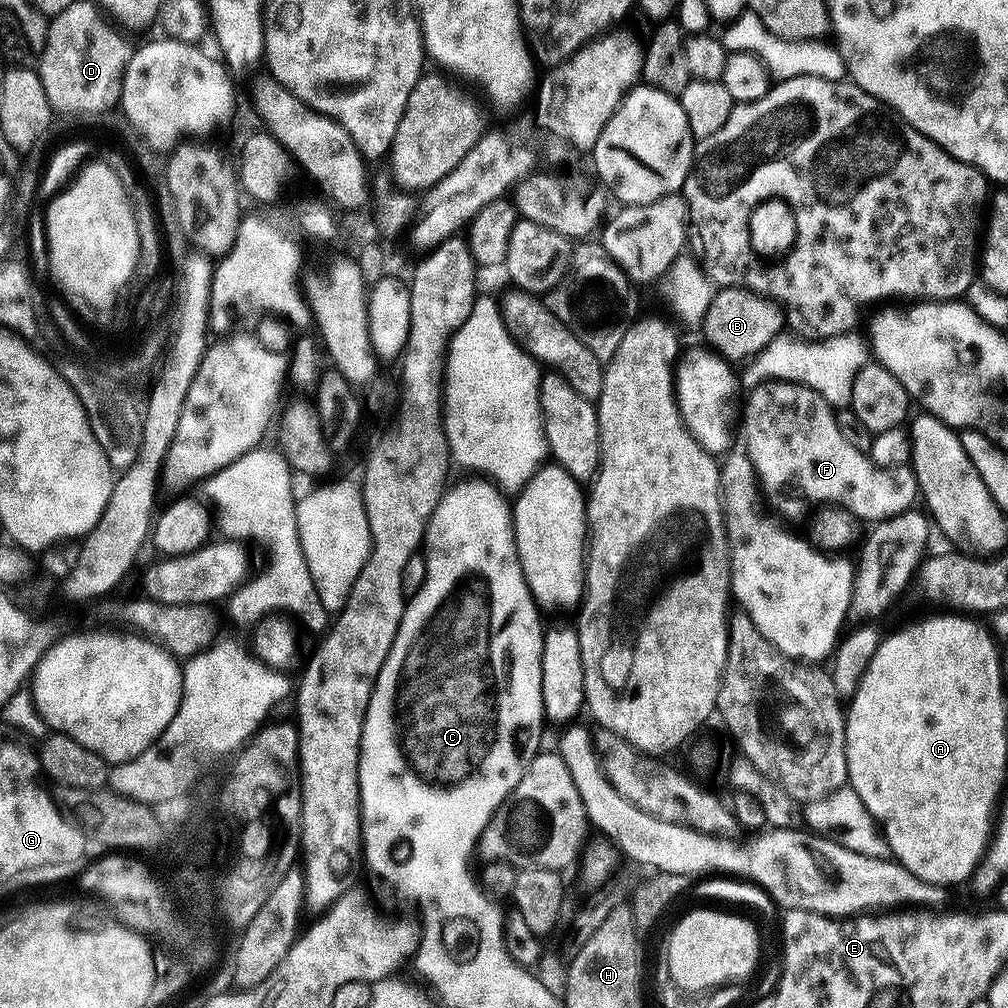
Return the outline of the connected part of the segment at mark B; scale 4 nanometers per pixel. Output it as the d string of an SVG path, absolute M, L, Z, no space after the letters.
M720 288L713 295L708 313L702 321L707 347L723 354L729 361L747 361L756 356L776 336L785 331L786 312L776 300L753 292L750 288Z

